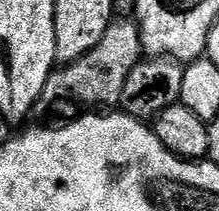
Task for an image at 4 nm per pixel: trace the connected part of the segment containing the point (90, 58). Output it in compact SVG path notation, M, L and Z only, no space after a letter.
M132 18L110 23L103 41L74 63L58 66L47 77L47 85L39 100L40 106L53 107L56 103L113 103L120 104L123 85L127 85L127 73L143 58L141 31Z

